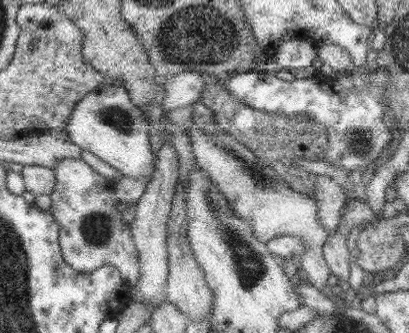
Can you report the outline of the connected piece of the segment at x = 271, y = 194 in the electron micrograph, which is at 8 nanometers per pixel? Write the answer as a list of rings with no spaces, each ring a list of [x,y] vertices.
[[[191,122],[188,127],[199,167],[209,174],[213,183],[228,198],[236,215],[245,219],[253,227],[255,236],[264,243],[278,236],[301,237],[307,247],[301,260],[301,273],[316,289],[327,292],[331,269],[324,257],[323,247],[330,234],[320,224],[318,203],[314,195],[298,193],[288,187],[282,177],[276,177],[270,167],[266,167],[250,149],[246,149],[243,143],[227,131],[217,130],[215,135],[208,135]]]

